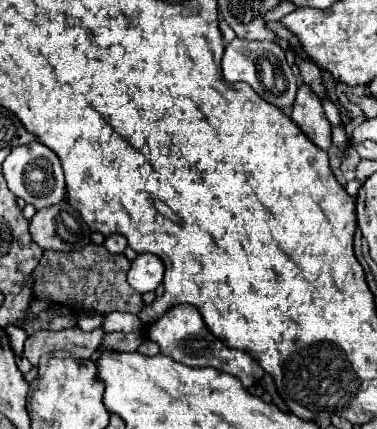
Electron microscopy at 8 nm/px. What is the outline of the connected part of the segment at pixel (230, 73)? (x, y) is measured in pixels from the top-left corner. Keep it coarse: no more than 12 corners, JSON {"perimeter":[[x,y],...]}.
{"perimeter":[[233,39],[227,83],[249,83],[285,113],[297,93],[285,53],[271,41]]}

